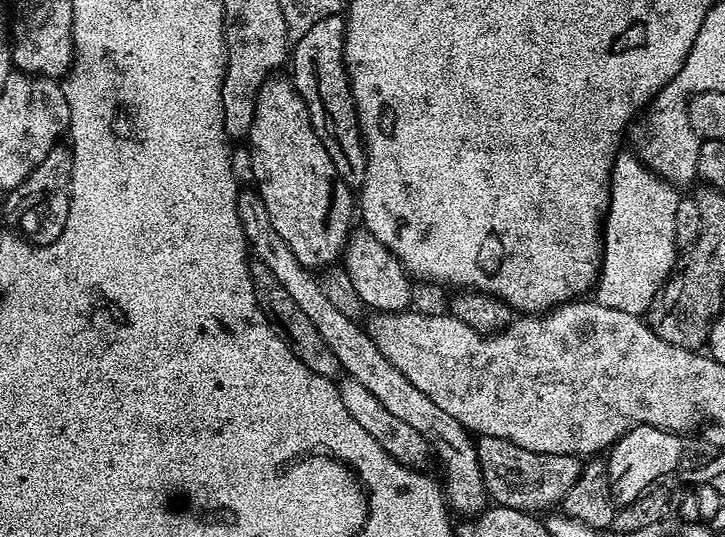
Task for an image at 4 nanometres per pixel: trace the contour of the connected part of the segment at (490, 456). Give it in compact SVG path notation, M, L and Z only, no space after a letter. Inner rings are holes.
M482 436L476 440L478 466L482 470L484 490L499 507L513 508L519 512L540 514L543 508L559 505L570 494L570 486L578 482L582 460L566 454L538 454L534 450L522 450L514 442Z

